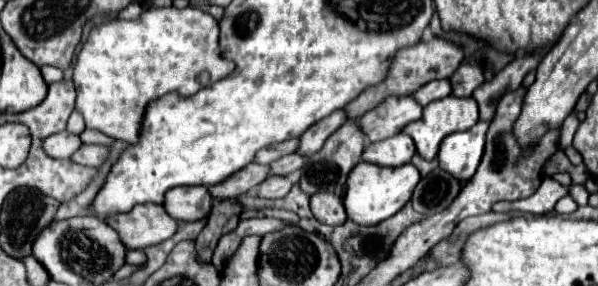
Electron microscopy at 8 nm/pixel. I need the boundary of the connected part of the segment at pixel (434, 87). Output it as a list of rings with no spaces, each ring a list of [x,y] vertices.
[[[432,80],[426,86],[422,86],[418,92],[414,92],[414,100],[418,100],[418,104],[428,106],[430,102],[438,100],[438,98],[446,98],[450,96],[450,82],[448,80]]]

